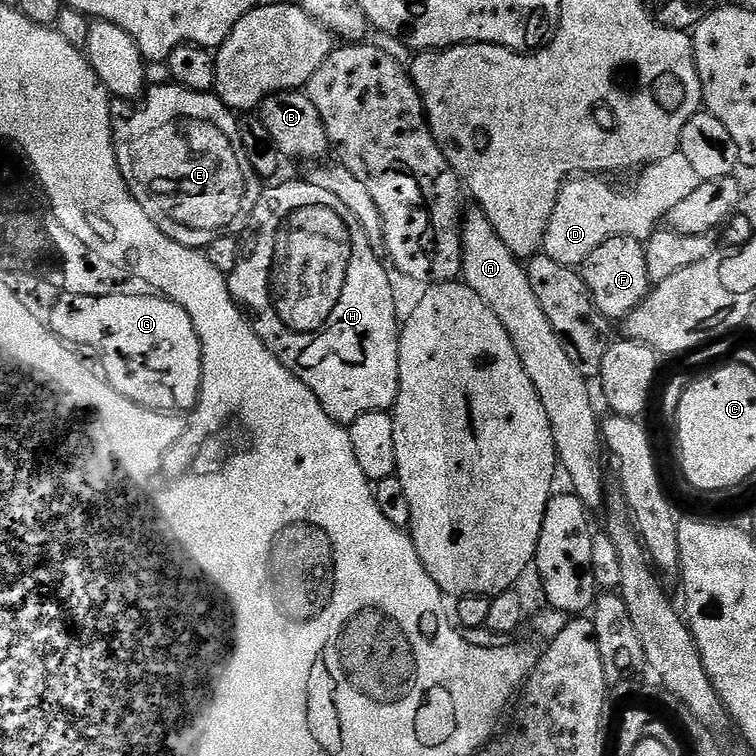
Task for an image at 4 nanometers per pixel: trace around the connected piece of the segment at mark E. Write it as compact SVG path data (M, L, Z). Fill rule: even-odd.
M167 82L168 84L156 84L147 89L143 93L142 98L137 99L135 102L129 102L127 99L120 98L113 103L112 106L112 141L114 142L114 150L116 151L116 157L118 158L118 166L122 170L122 178L126 182L126 186L134 194L134 198L138 202L138 206L142 206L142 210L146 210L146 214L150 218L150 222L154 222L154 226L158 226L158 230L162 230L162 234L166 234L174 242L178 242L182 246L187 248L194 248L197 250L207 250L210 246L208 238L192 238L190 232L206 232L206 230L212 230L224 222L228 222L236 210L238 210L238 204L240 204L240 190L242 190L242 180L240 180L240 170L238 170L238 160L234 160L232 156L232 150L228 146L228 142L222 138L222 136L182 136L182 126L180 126L180 112L184 114L200 114L200 110L208 110L214 106L212 102L211 91L206 91L206 98L200 98L200 92L198 98L192 98L192 94L188 94L188 88L185 88L183 84L175 82Z

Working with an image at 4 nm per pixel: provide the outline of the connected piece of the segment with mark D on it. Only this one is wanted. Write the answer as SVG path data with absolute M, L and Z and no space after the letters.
M679 150L654 161L653 164L645 164L639 169L637 176L640 177L637 178L636 184L628 184L620 189L616 189L608 181L611 179L600 174L580 174L569 179L560 189L558 202L550 214L550 222L546 226L544 235L543 255L554 258L554 262L562 262L567 268L576 268L584 265L586 258L590 258L590 254L594 254L594 250L598 250L602 242L615 236L634 238L641 242L649 240L652 233L661 227L662 221L668 216L670 210L678 206L678 202L690 198L690 194L694 194L694 190L698 190L702 182L698 178L698 173L690 167L690 161Z

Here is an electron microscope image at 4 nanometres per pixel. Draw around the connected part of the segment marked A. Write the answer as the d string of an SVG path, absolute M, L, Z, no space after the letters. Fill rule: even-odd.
M469 207L462 216L460 241L462 242L463 283L467 284L474 294L486 302L486 306L502 322L506 334L510 334L510 342L514 342L514 350L518 350L518 358L530 378L530 382L538 390L538 398L542 398L542 406L546 406L546 418L550 418L550 426L556 443L556 455L559 467L568 475L571 491L586 505L589 510L603 505L606 500L604 488L604 468L600 463L606 457L602 447L602 420L596 417L596 408L592 405L592 392L588 389L589 381L578 370L574 370L574 362L566 355L558 334L554 334L554 326L550 326L538 297L530 286L527 267L506 250L506 242L498 238L494 226L490 226L490 218L482 209Z

